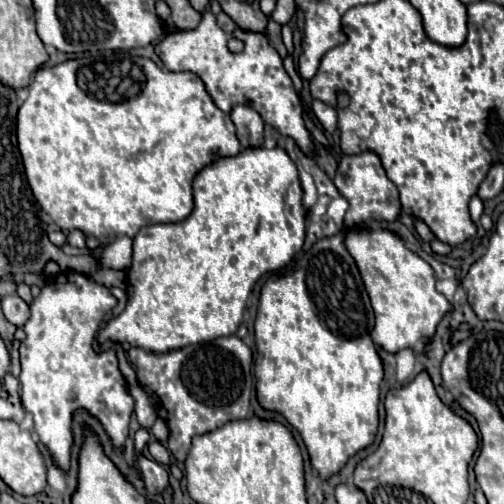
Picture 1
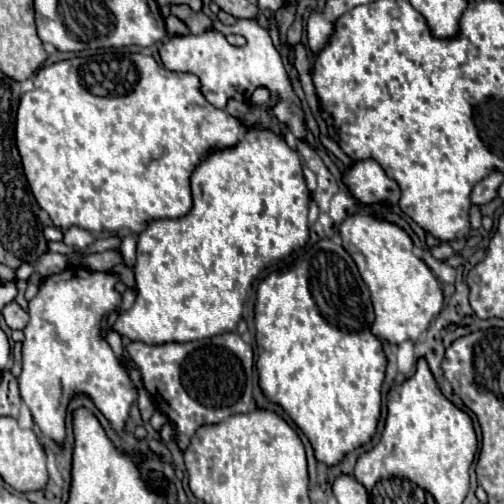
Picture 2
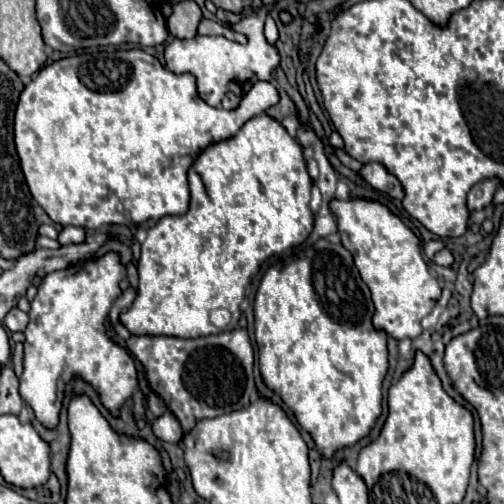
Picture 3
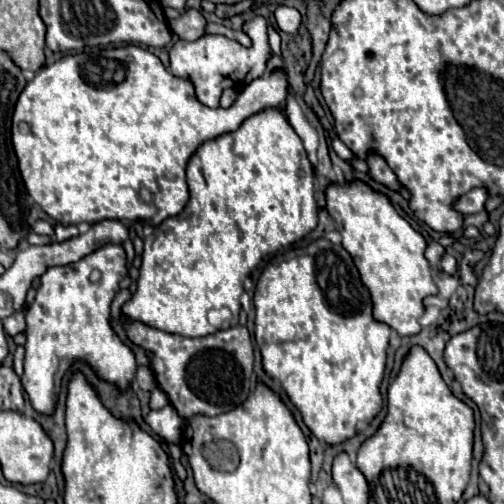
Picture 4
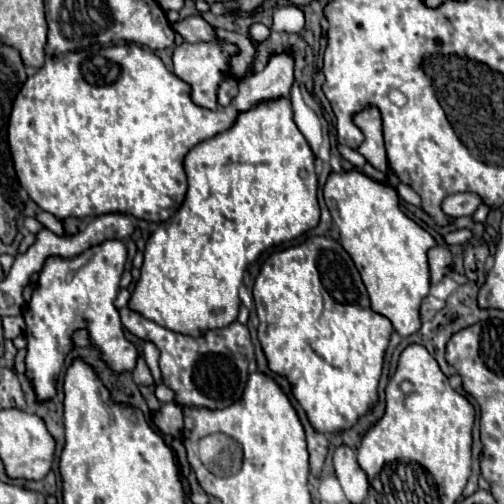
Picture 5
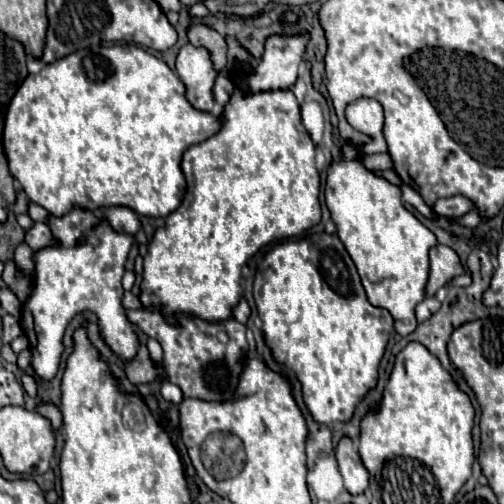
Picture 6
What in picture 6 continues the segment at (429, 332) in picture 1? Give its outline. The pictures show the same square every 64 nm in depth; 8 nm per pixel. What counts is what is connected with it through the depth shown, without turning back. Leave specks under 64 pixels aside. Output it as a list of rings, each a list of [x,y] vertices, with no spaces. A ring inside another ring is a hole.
[[[350,144],[342,146],[342,158],[338,160],[338,164],[332,164],[330,170],[328,170],[326,188],[324,188],[326,206],[328,206],[328,210],[332,214],[332,220],[338,228],[338,238],[342,240],[342,244],[346,246],[350,258],[354,260],[354,264],[358,268],[358,274],[362,278],[362,284],[366,288],[370,304],[376,306],[376,308],[388,310],[394,318],[396,332],[400,336],[408,336],[418,326],[414,308],[426,296],[428,250],[432,246],[436,246],[436,236],[404,208],[400,188],[390,184],[384,178],[374,176],[370,170],[366,170],[362,166],[362,162],[356,160],[356,156],[360,156],[356,146],[350,146]]]

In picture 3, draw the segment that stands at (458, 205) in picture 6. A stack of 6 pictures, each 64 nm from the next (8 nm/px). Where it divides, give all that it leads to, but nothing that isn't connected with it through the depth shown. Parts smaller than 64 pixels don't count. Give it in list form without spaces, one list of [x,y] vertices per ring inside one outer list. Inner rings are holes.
[[[492,178],[492,180],[484,180],[480,184],[476,184],[470,192],[468,192],[468,208],[470,210],[480,210],[484,206],[488,206],[492,202],[492,196],[498,188],[500,180]]]

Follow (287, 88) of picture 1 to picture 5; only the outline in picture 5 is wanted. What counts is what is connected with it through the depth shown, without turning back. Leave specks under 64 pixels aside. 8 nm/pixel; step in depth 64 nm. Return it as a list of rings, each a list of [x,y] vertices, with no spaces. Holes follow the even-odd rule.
[[[252,24],[250,26],[250,38],[254,38],[254,42],[264,42],[270,36],[270,28],[264,24]],[[220,38],[214,42],[198,42],[198,44],[182,42],[180,46],[174,48],[174,54],[172,54],[174,74],[192,86],[192,100],[198,106],[208,108],[208,110],[216,110],[218,108],[218,102],[216,102],[218,86],[228,78],[230,58],[234,54],[238,54],[238,46],[230,44],[226,40],[220,40]]]

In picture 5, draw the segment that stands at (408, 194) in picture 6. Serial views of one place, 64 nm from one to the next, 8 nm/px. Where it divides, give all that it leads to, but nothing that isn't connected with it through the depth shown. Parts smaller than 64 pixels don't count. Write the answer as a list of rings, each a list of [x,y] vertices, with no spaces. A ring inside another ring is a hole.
[[[398,184],[398,194],[400,194],[400,198],[402,198],[404,202],[414,204],[414,206],[420,206],[420,198],[416,196],[416,192],[414,192],[410,186]]]

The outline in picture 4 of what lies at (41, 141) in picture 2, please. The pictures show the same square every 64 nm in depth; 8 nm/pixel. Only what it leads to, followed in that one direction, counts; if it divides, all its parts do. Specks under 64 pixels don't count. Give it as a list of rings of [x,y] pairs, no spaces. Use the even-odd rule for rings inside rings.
[[[130,44],[96,54],[80,52],[40,68],[26,84],[12,116],[12,144],[28,194],[54,222],[70,226],[102,220],[152,220],[152,226],[158,226],[186,206],[186,164],[198,146],[234,132],[252,114],[284,104],[286,90],[286,74],[276,70],[252,80],[230,108],[212,110],[198,102],[188,78],[170,74],[152,52],[140,46]]]

